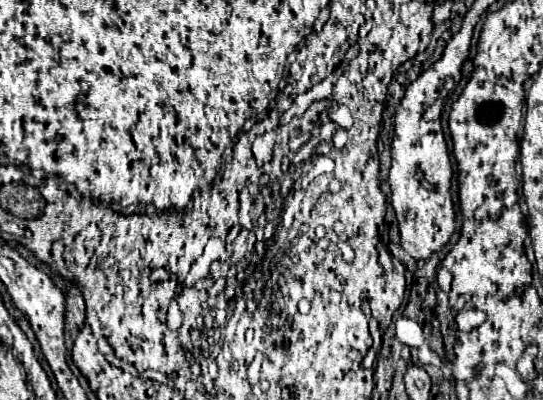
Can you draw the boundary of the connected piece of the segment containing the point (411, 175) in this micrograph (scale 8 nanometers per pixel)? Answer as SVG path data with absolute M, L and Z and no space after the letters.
M464 17L462 29L448 41L440 61L432 65L432 73L422 73L414 83L408 85L400 109L394 117L388 183L392 189L392 207L400 229L400 247L416 261L428 259L432 253L440 251L450 241L456 229L456 221L454 221L456 215L450 197L452 165L444 143L444 133L440 127L440 120L424 121L424 113L436 101L436 95L444 79L460 77L460 69L468 57L470 39L476 23L478 23L476 17Z

